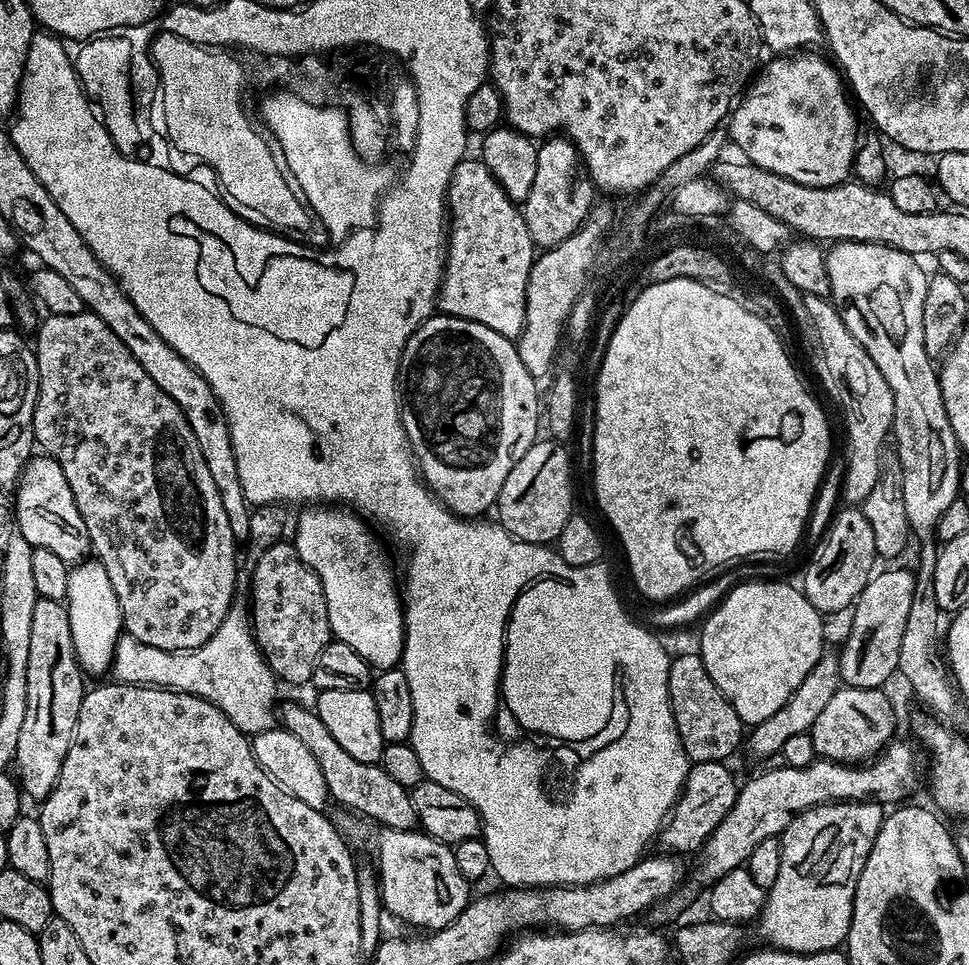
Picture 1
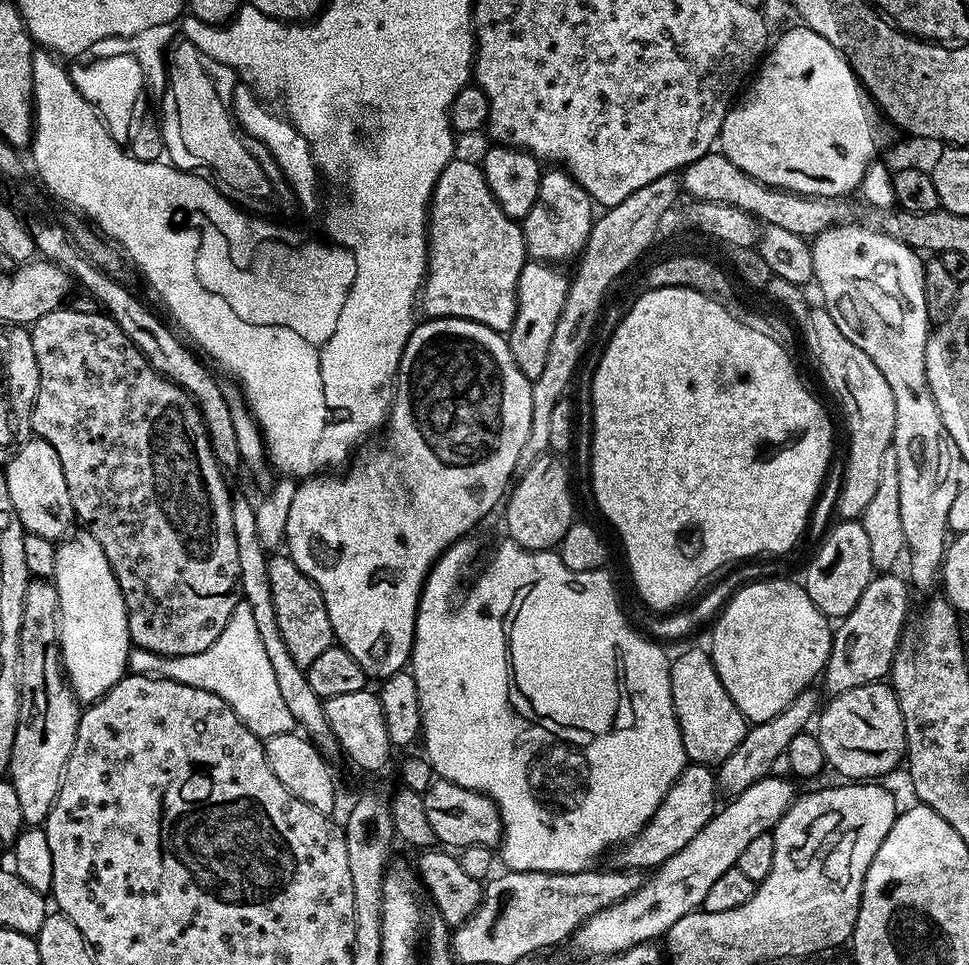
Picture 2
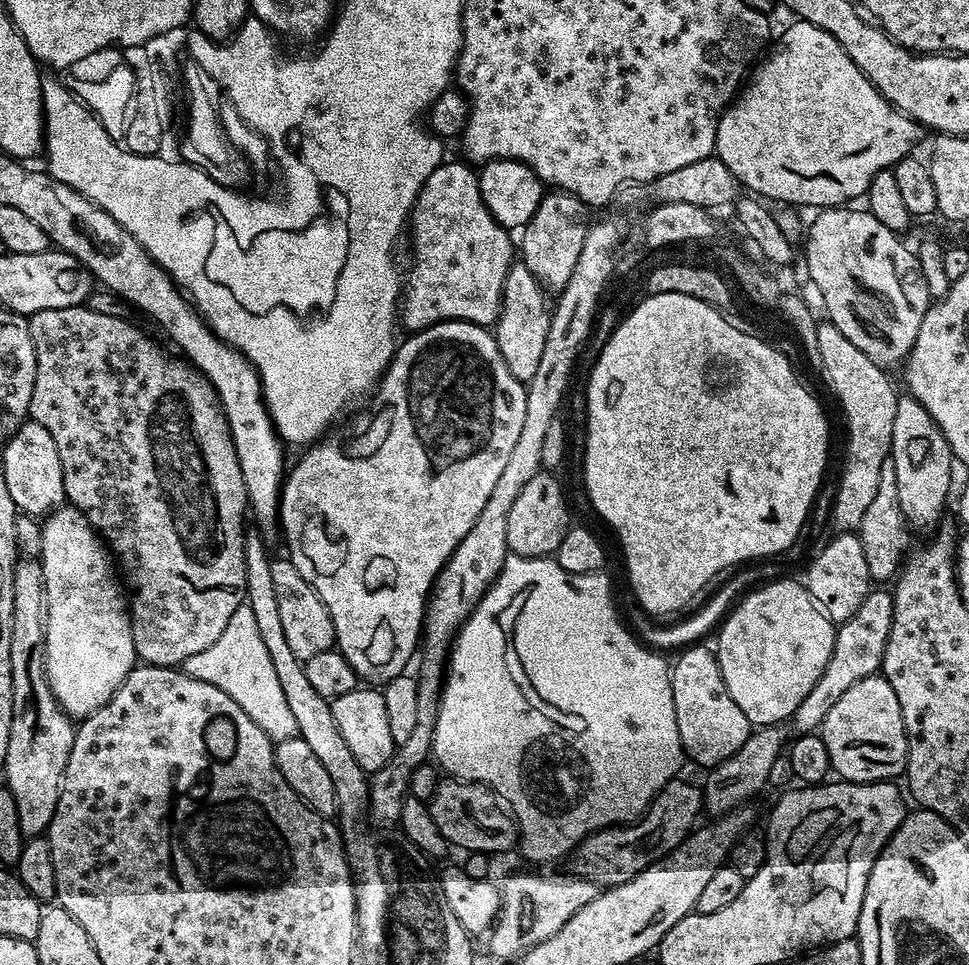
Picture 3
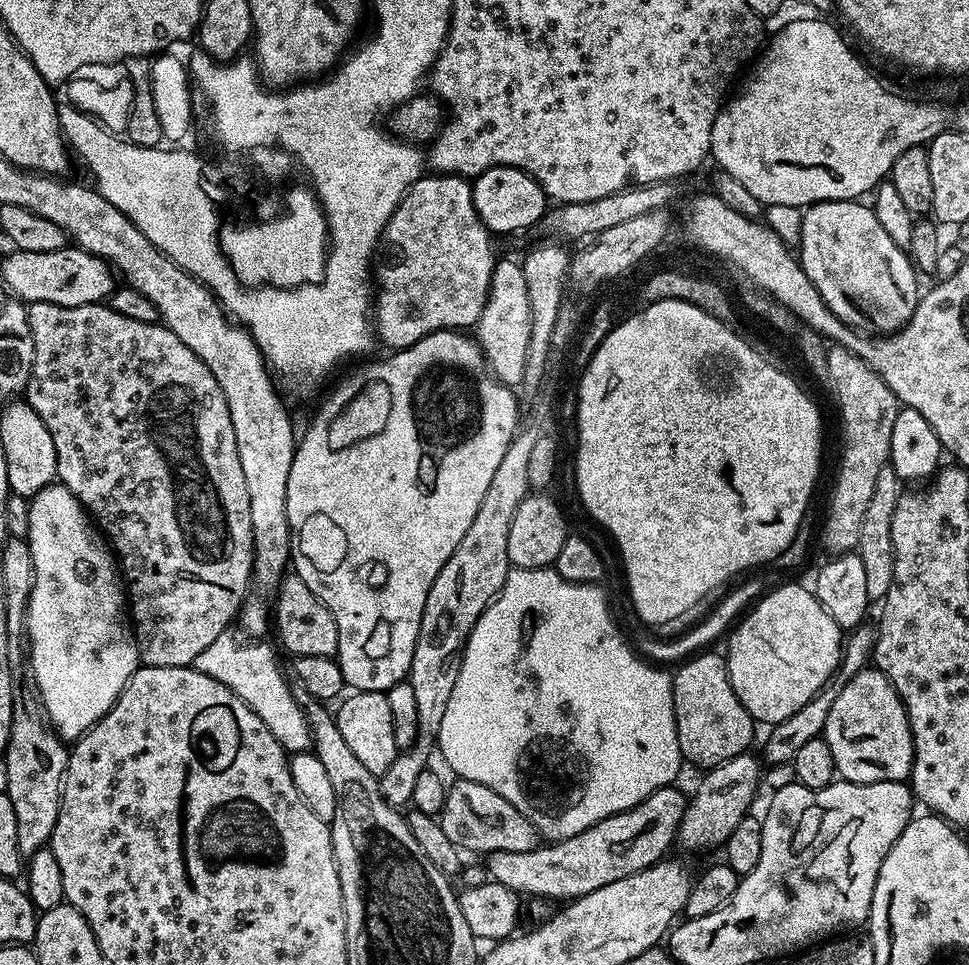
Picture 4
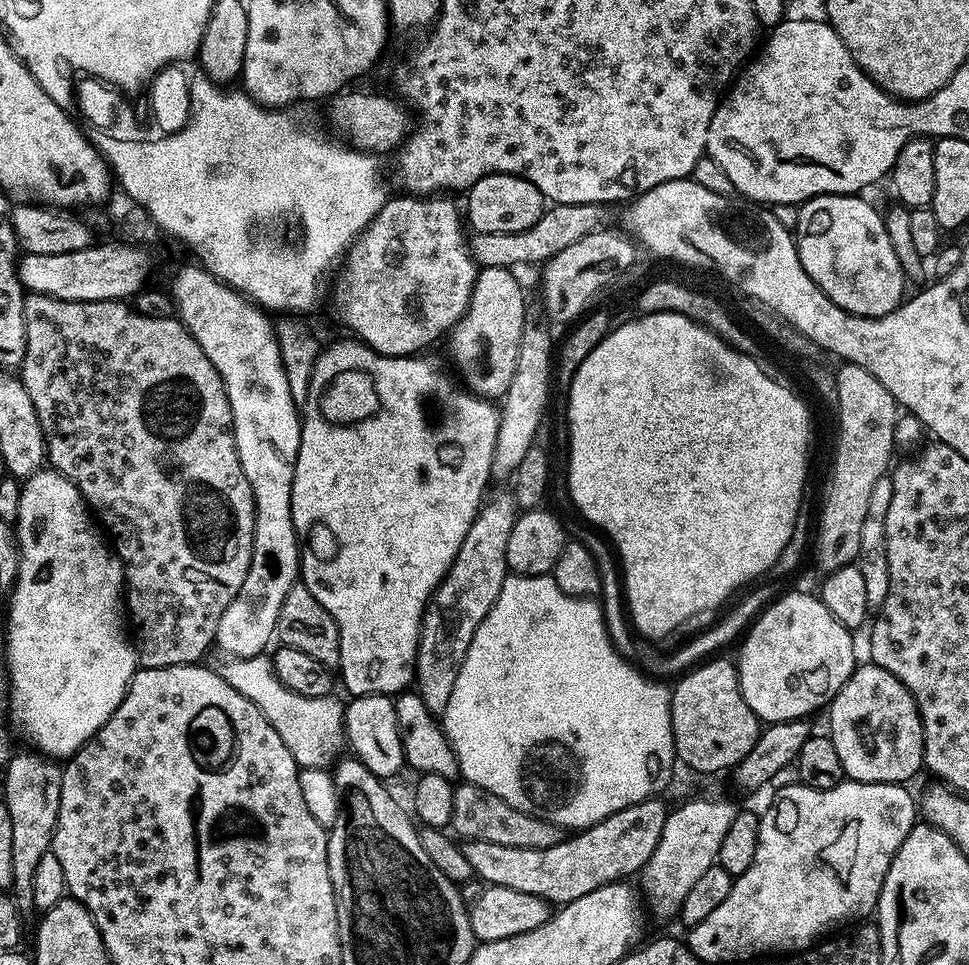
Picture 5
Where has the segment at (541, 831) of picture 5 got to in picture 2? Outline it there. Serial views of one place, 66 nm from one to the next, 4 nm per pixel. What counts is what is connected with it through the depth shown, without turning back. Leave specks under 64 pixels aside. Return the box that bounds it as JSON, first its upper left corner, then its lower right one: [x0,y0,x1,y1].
[422,778,503,850]

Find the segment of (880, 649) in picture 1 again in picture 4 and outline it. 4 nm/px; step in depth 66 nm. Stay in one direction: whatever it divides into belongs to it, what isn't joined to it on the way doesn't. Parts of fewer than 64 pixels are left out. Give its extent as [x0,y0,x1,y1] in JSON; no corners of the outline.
[762,626,876,765]

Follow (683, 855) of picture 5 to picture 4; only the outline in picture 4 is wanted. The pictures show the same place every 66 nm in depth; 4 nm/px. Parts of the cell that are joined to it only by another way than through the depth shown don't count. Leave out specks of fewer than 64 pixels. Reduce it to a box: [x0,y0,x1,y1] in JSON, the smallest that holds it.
[678,751,762,852]

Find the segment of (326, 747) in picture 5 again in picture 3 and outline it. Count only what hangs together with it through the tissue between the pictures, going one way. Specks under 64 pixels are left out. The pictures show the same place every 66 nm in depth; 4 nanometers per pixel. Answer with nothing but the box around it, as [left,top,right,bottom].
[182,602,297,742]

